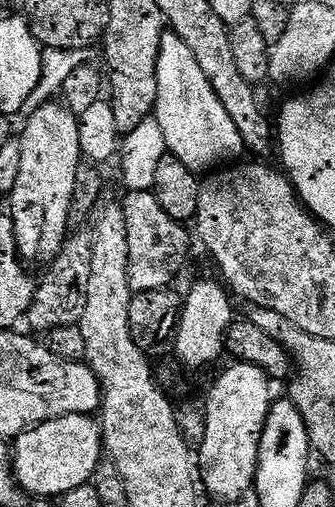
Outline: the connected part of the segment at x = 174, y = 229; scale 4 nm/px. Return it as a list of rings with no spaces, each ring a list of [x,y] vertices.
[[[154,192],[127,193],[122,198],[123,214],[125,215],[125,227],[129,231],[129,283],[132,294],[144,293],[145,291],[157,291],[166,289],[172,284],[171,281],[183,269],[187,261],[187,248],[191,241],[187,238],[184,222],[175,221],[165,212],[165,207],[157,203]]]

